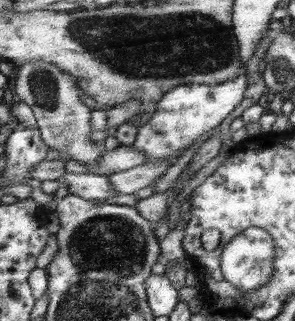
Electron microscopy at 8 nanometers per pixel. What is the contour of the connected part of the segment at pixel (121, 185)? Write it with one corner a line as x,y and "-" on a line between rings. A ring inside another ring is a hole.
177,156
173,162
149,162
143,166
137,166
124,172
117,172
107,176
116,194
133,194
147,186
153,185
156,179
161,178
167,169
177,162

